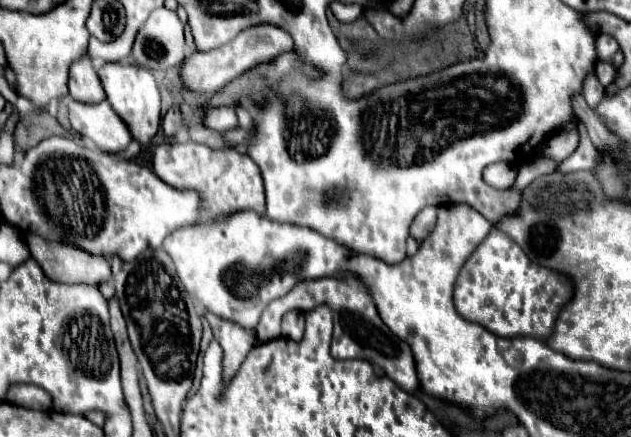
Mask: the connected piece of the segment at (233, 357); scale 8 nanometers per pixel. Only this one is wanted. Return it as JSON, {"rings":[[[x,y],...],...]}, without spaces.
{"rings":[[[204,312],[204,316],[208,318],[212,332],[214,332],[214,340],[220,342],[222,350],[224,350],[224,372],[222,372],[222,382],[224,386],[228,386],[230,378],[236,374],[236,370],[240,368],[242,360],[246,358],[246,354],[250,352],[250,348],[254,348],[256,334],[248,332],[246,328],[238,326],[236,322],[228,322],[220,316],[214,316],[210,312]]]}

